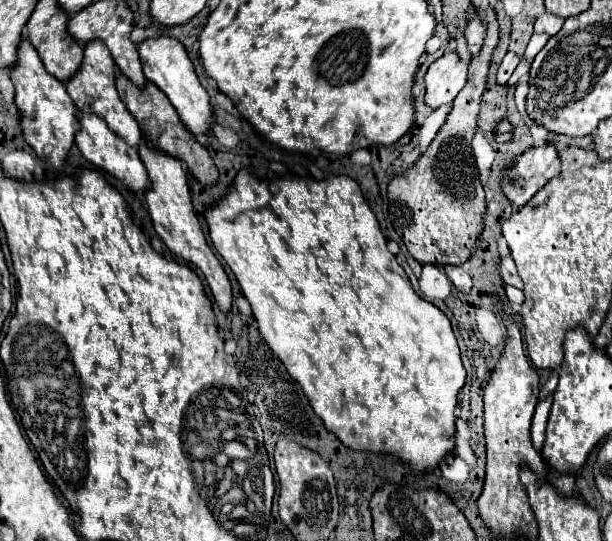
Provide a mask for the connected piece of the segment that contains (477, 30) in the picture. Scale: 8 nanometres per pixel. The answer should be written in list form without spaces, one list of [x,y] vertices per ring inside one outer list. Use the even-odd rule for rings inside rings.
[[[470,17],[464,35],[466,35],[466,41],[468,41],[468,51],[472,55],[478,55],[480,49],[482,49],[482,43],[484,43],[484,25],[482,25],[482,21],[478,17]]]

